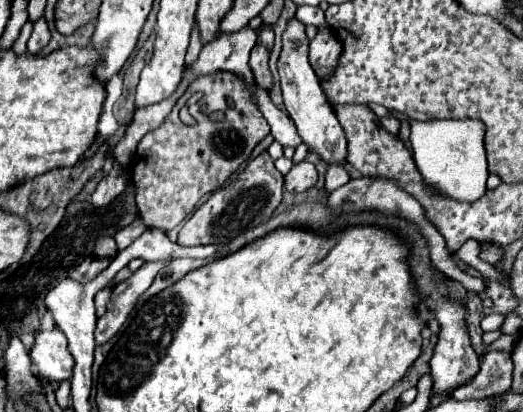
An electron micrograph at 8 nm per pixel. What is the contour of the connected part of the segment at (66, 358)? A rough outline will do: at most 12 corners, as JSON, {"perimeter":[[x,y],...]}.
{"perimeter":[[37,331],[29,351],[49,381],[69,381],[73,357],[61,331]]}

